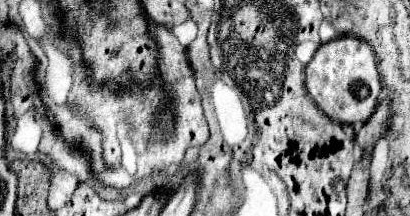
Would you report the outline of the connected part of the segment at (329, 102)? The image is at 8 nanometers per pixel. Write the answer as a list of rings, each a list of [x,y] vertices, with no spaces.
[[[338,38],[322,44],[306,66],[306,90],[318,108],[340,124],[364,124],[378,106],[382,80],[378,76],[374,52],[358,38]]]

